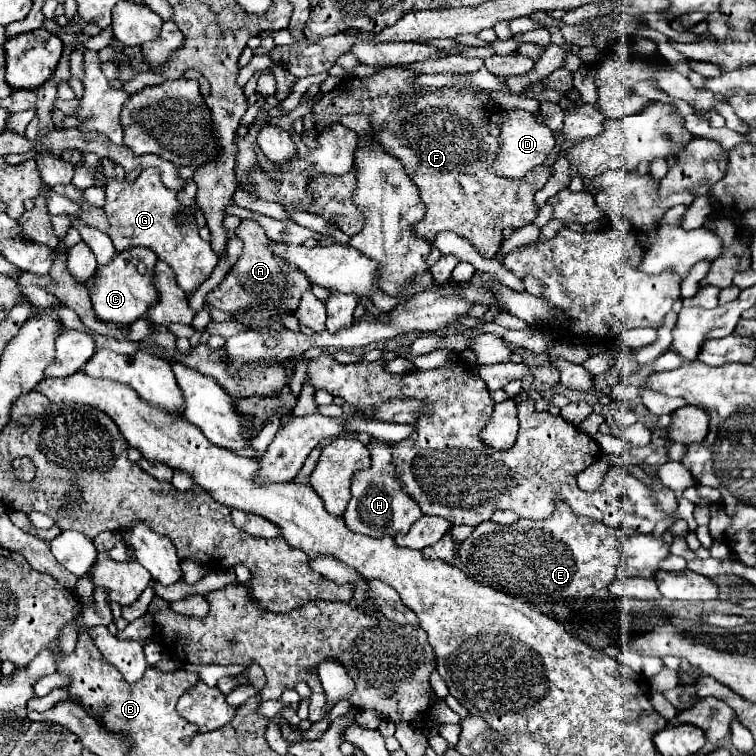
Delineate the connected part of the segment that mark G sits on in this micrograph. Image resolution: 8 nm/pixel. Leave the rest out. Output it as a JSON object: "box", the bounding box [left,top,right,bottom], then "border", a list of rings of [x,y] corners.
{"box":[102,157,218,297],"border":[[[106,157],[102,159],[102,169],[106,175],[104,213],[110,223],[108,235],[116,251],[130,247],[152,249],[158,259],[170,265],[170,269],[176,273],[178,287],[186,293],[186,297],[190,297],[210,277],[218,263],[218,255],[212,251],[210,243],[202,241],[198,235],[194,213],[178,201],[176,191],[170,191],[162,185],[156,169],[144,169],[134,183],[118,183],[114,177],[114,163]]]}

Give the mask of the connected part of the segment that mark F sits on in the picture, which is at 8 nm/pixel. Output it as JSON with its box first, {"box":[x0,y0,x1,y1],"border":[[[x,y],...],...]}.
{"box":[314,67,552,257],"border":[[[386,67],[366,79],[346,79],[344,85],[338,85],[334,91],[326,93],[324,99],[314,107],[316,129],[322,131],[324,127],[338,123],[340,117],[348,113],[368,113],[372,117],[374,141],[380,143],[386,153],[392,153],[394,157],[402,159],[406,173],[420,189],[420,199],[426,205],[426,215],[420,223],[414,225],[414,231],[428,243],[432,243],[440,231],[452,231],[460,237],[466,237],[484,257],[494,257],[500,247],[500,241],[504,239],[504,227],[518,229],[536,219],[538,207],[534,205],[534,195],[546,185],[552,171],[550,167],[540,165],[520,179],[496,177],[496,173],[492,173],[492,157],[496,157],[496,149],[500,147],[500,121],[504,119],[506,111],[490,97],[470,91],[470,83],[460,83],[456,85],[458,89],[452,91],[414,95],[412,85],[416,75],[420,73],[410,69]]]}

